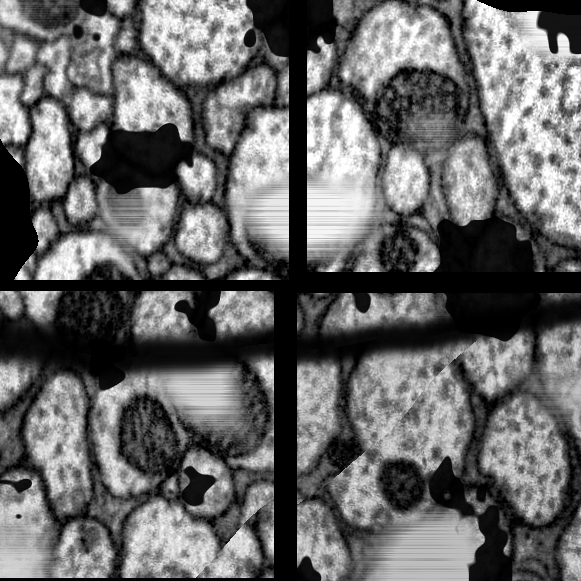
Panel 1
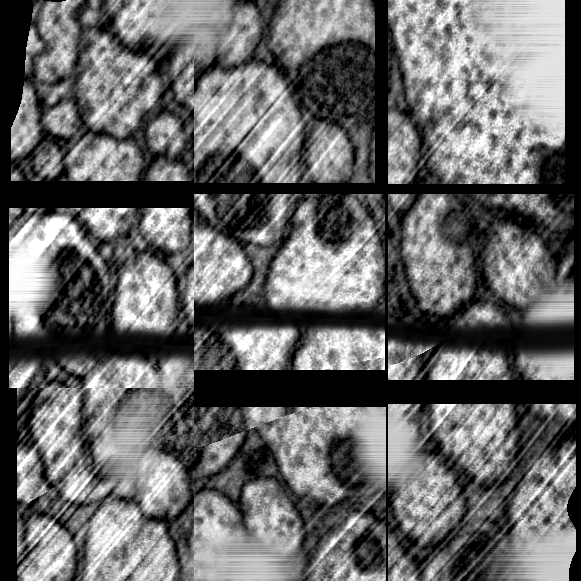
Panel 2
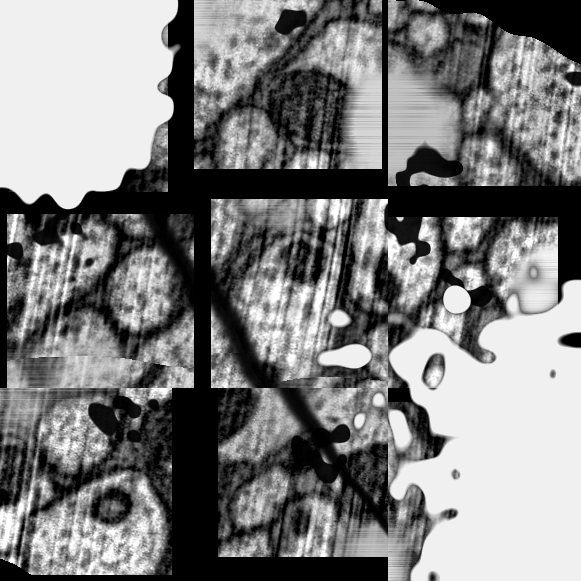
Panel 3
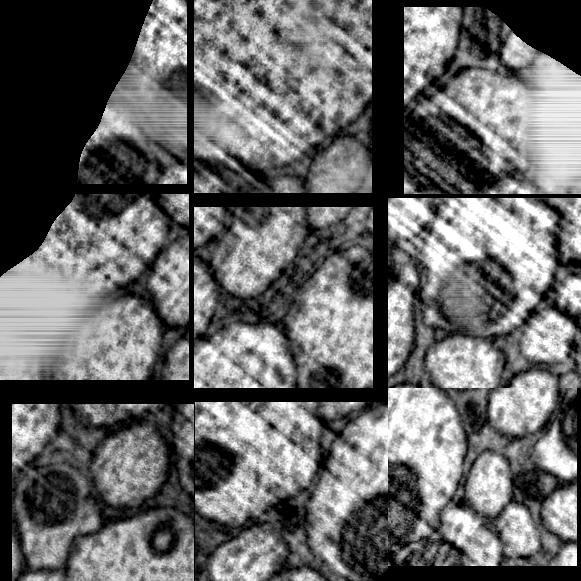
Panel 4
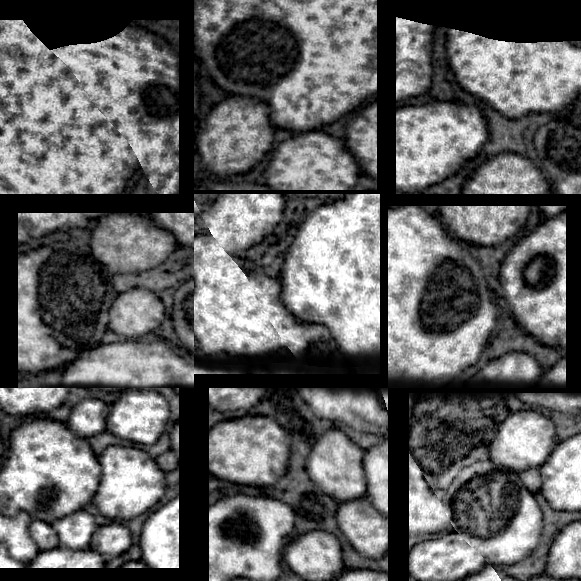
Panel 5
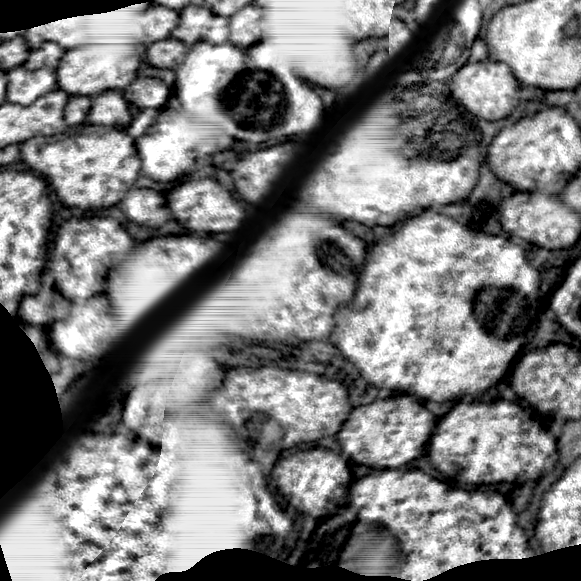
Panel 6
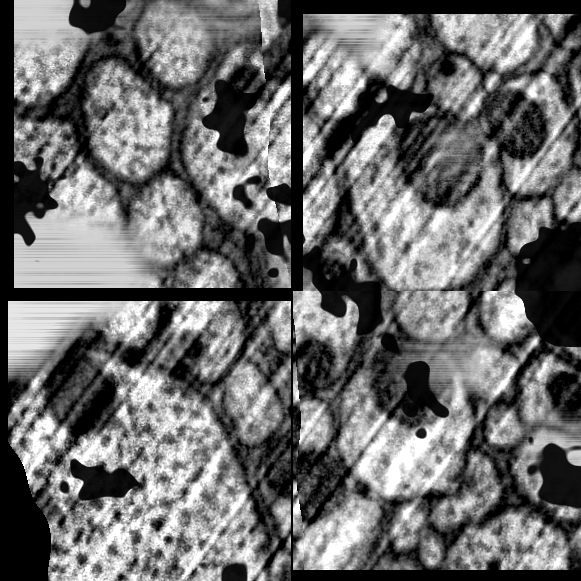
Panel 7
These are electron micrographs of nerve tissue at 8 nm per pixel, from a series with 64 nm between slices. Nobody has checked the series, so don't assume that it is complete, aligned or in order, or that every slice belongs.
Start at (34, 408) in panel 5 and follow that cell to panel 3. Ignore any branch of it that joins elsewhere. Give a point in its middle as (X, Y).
(492, 175)

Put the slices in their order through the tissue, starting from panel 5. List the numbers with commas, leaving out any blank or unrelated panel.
5, 3, 6, 2, 4, 1, 7

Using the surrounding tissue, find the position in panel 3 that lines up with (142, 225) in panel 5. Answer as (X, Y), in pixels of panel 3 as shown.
(222, 145)

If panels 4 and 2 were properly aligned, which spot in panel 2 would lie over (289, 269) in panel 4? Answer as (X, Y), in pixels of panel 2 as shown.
(400, 264)

